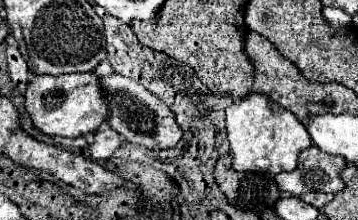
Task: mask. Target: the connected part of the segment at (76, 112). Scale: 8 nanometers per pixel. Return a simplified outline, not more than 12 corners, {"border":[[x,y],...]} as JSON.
{"border":[[95,73],[35,75],[25,111],[37,131],[81,137],[105,123]]}

